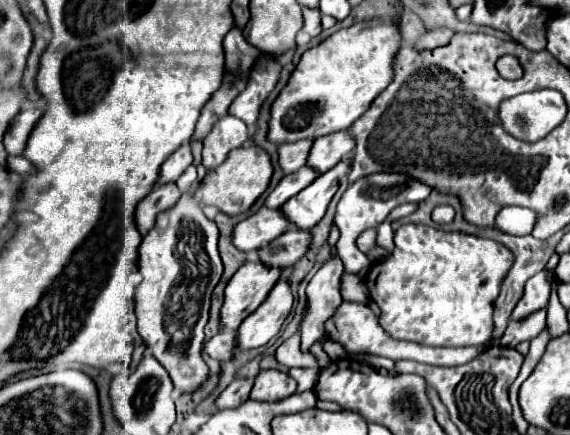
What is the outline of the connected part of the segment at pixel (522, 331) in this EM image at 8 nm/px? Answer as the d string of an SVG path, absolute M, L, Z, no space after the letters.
M547 308L533 312L523 320L511 320L501 338L501 344L507 348L515 348L521 342L529 342L529 340L537 338L547 326L545 316L547 316Z

